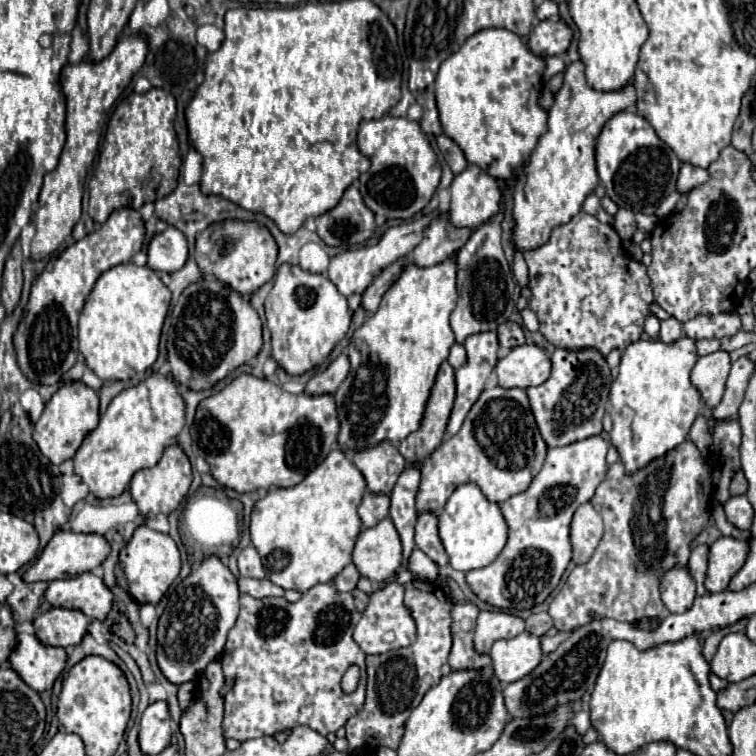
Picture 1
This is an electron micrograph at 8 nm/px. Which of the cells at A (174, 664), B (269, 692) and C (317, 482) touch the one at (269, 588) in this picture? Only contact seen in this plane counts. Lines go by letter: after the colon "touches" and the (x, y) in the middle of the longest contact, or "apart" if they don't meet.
A: touches (237, 586)
B: touches (260, 598)
C: touches (275, 584)

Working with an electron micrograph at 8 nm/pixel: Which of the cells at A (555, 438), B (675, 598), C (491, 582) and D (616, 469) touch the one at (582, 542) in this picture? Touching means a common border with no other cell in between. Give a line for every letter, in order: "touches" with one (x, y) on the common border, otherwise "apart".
A: apart
B: apart
C: touches (570, 525)
D: touches (602, 533)

